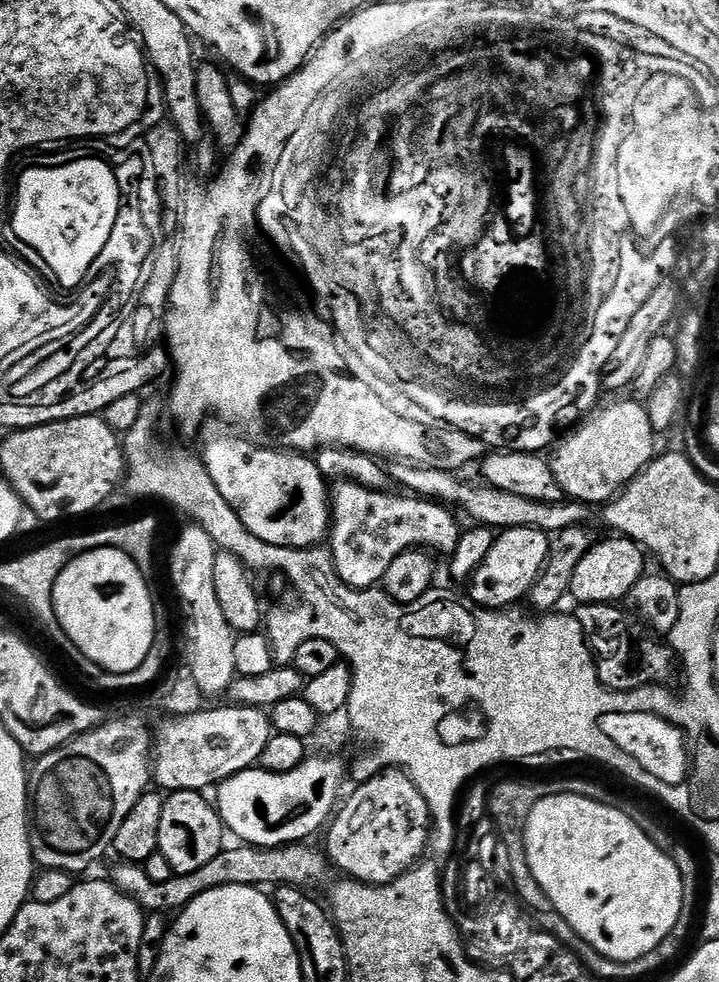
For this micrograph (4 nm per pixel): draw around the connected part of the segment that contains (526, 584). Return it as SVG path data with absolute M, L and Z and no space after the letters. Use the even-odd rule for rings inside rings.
M505 528L499 533L494 542L494 546L490 546L490 554L486 554L486 558L482 562L482 566L478 566L478 570L472 576L470 581L470 599L478 606L490 608L493 610L511 609L511 604L516 604L520 599L527 597L532 591L534 582L538 582L538 578L542 574L542 570L548 561L548 552L552 548L552 540L549 533L538 530L537 528Z

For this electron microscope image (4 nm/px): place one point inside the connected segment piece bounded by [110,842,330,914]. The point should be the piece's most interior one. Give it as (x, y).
(299, 865)

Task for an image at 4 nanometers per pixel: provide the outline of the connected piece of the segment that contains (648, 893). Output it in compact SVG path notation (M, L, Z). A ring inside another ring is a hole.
M571 794L542 798L542 802L538 802L538 806L534 806L534 810L530 810L524 841L526 842L526 858L530 870L538 882L538 886L542 886L542 890L546 890L546 898L550 898L554 910L558 910L558 914L562 914L562 918L566 918L566 922L570 922L574 931L586 942L590 942L590 946L594 946L594 950L598 950L598 954L602 954L606 958L618 962L634 962L638 958L650 954L671 934L678 918L686 910L684 878L678 870L678 866L640 829L639 823L635 819L631 820L622 809L615 808L612 802L591 800L585 796Z

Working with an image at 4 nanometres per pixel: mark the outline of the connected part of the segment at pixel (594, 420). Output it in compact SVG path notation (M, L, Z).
M620 400L594 413L565 444L560 442L555 445L556 453L550 456L552 473L558 486L564 489L565 497L589 506L603 506L620 495L625 486L654 459L658 452L656 439L658 436L651 426L647 407L643 403L635 404L632 400Z

